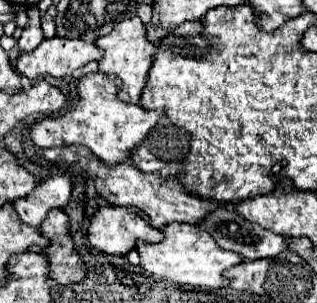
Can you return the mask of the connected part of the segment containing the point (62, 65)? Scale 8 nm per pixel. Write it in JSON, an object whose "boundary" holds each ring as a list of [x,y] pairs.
{"boundary":[[[50,38],[42,40],[42,44],[32,52],[22,52],[16,60],[16,70],[34,80],[40,74],[50,74],[56,78],[70,76],[74,70],[86,66],[92,60],[100,60],[100,54],[86,54],[96,52],[96,44],[86,44],[84,40],[62,40]]]}

